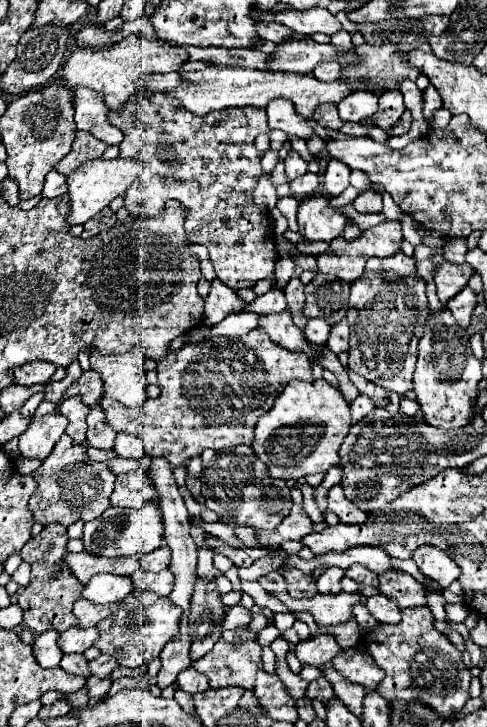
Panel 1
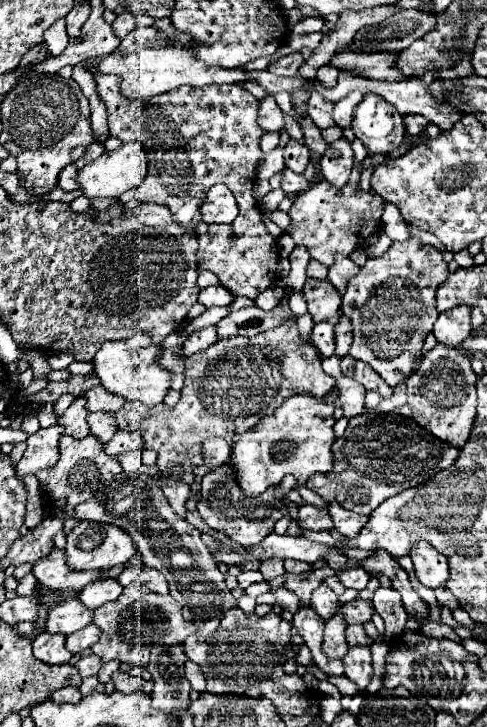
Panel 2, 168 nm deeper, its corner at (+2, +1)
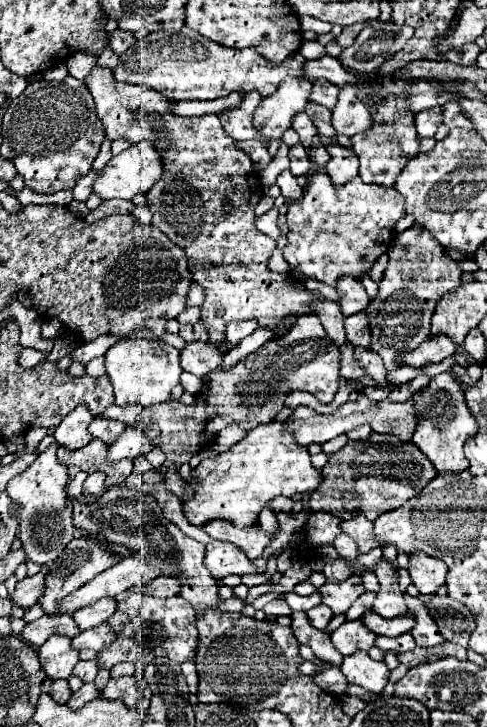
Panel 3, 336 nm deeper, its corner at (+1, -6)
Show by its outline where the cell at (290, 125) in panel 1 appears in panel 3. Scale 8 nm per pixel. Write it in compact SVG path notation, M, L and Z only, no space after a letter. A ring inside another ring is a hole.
M250 91L244 95L242 105L222 113L222 125L226 127L226 133L232 139L236 139L236 141L250 141L250 139L266 141L266 139L262 139L262 135L258 135L258 129L252 125L252 115L258 109L258 103L262 103L262 97L254 91Z

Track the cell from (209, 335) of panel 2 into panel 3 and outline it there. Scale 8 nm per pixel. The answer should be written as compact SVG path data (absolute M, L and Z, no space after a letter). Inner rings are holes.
M144 337L118 341L104 355L106 359L106 375L114 385L114 397L118 405L138 403L142 407L150 407L156 403L164 403L170 399L172 389L180 383L182 365L178 363L178 349L164 341L150 341Z

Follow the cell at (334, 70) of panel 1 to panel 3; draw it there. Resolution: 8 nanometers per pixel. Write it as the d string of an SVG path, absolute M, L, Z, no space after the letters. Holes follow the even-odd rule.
M314 81L314 89L312 89L312 95L310 95L310 101L332 109L336 99L338 99L338 87L336 85L332 85L330 81Z

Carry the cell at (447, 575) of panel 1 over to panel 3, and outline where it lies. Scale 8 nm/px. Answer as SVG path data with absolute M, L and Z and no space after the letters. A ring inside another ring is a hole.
M416 551L410 555L408 571L410 571L412 583L416 585L416 589L422 595L434 595L438 591L438 587L442 587L446 583L448 567L444 561L430 557L424 551Z

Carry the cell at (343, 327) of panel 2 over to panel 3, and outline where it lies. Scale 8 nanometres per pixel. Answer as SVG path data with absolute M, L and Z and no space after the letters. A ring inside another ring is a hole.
M358 313L358 315L348 315L346 321L346 339L348 343L356 349L356 347L368 347L370 343L370 331L368 331L368 321L366 321L366 315L364 313Z

